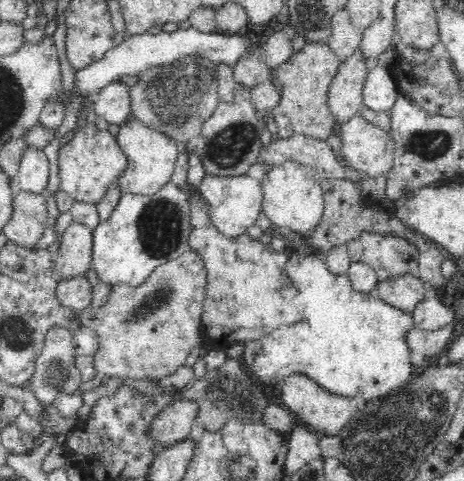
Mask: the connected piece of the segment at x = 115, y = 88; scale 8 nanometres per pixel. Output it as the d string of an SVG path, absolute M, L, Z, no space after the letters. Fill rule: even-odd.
M122 82L101 87L93 96L90 105L95 117L100 117L102 121L112 125L121 125L129 118L129 96L127 86Z

